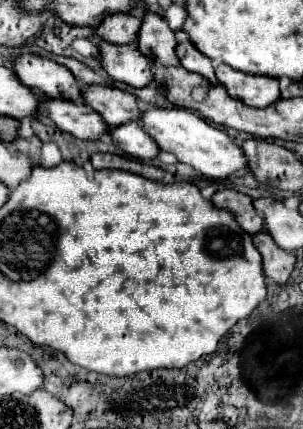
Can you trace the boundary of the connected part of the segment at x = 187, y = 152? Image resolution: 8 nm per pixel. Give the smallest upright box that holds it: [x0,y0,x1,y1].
[142,108,248,180]

